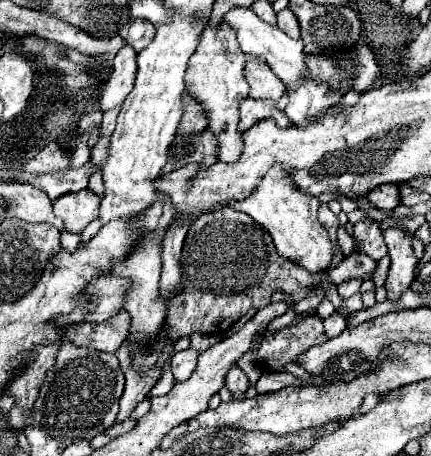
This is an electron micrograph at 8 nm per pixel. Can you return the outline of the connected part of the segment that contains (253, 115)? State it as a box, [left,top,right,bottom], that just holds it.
[239,97,291,133]

